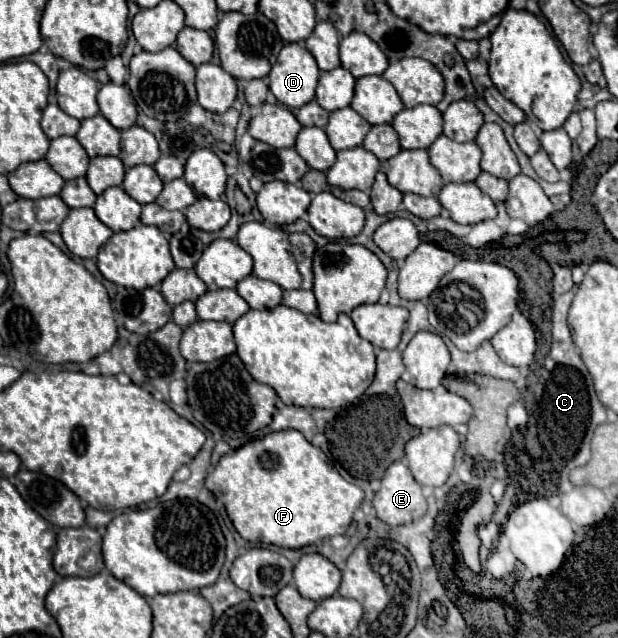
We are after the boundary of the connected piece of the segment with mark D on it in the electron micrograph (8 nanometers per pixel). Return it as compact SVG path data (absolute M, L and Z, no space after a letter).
M290 43L280 51L268 75L268 87L280 103L298 109L314 99L318 77L320 69L312 53L300 43Z

